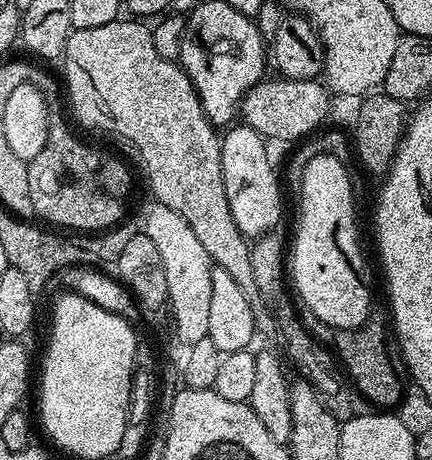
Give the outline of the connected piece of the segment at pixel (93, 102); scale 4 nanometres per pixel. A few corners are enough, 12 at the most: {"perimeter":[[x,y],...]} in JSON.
{"perimeter":[[141,20],[69,34],[67,106],[251,300],[221,134]]}

